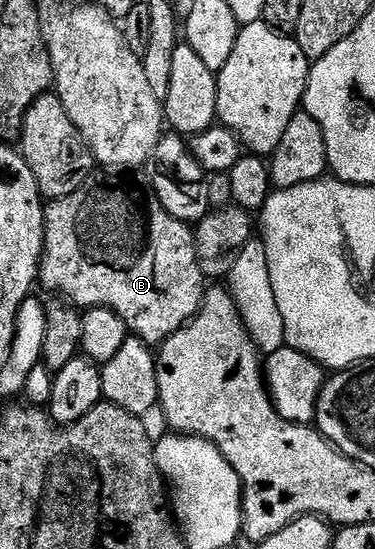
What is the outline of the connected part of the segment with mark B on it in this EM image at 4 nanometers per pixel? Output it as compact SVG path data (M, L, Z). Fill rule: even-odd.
M102 173L97 177L92 177L72 197L55 199L46 203L46 244L42 254L42 268L38 271L38 278L41 286L46 286L50 293L61 293L69 299L75 307L79 309L89 309L92 307L107 307L110 311L116 312L126 323L127 332L133 333L143 340L147 345L161 345L165 339L172 337L185 325L188 320L193 319L200 309L202 299L208 290L207 280L202 274L198 258L196 257L196 245L194 244L194 232L191 224L181 223L156 197L156 193L150 188L149 182L138 179L121 179L118 173Z

